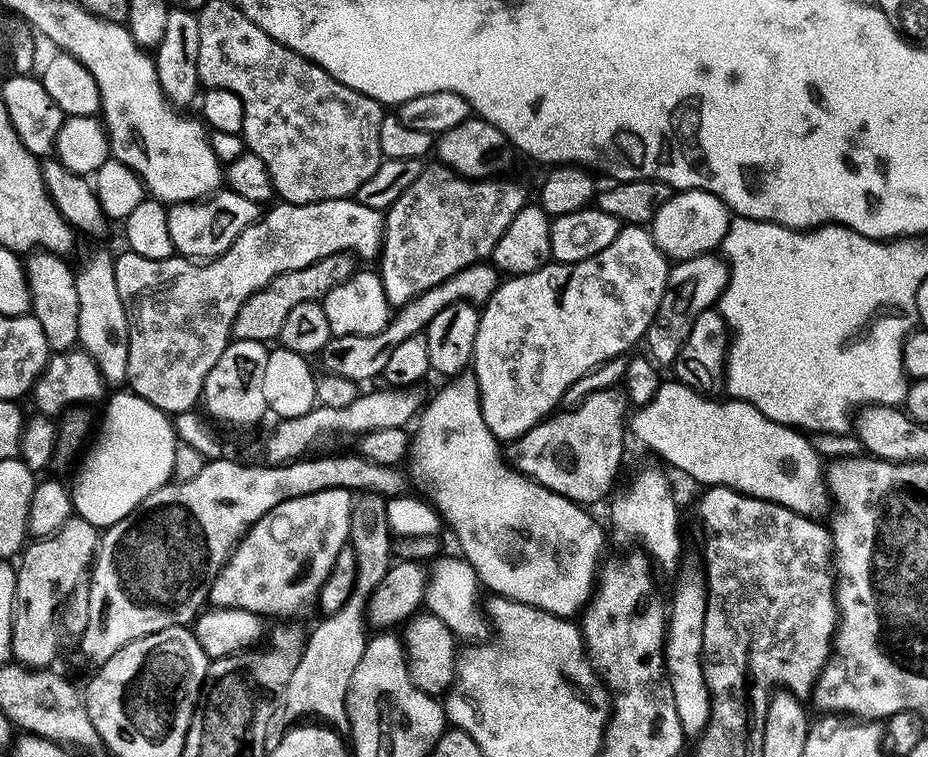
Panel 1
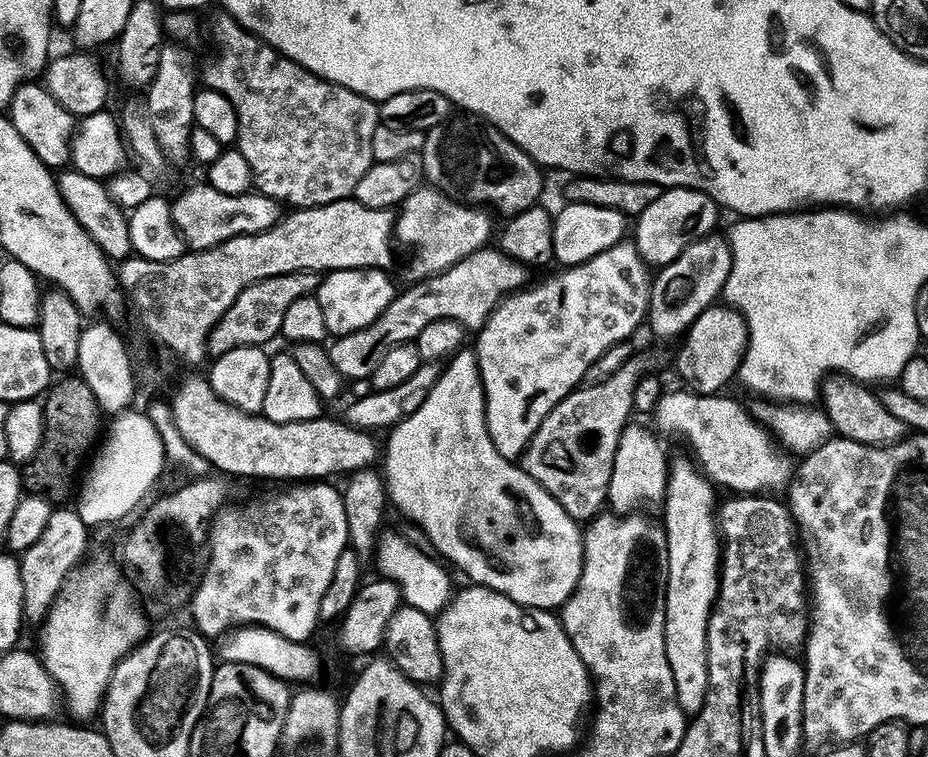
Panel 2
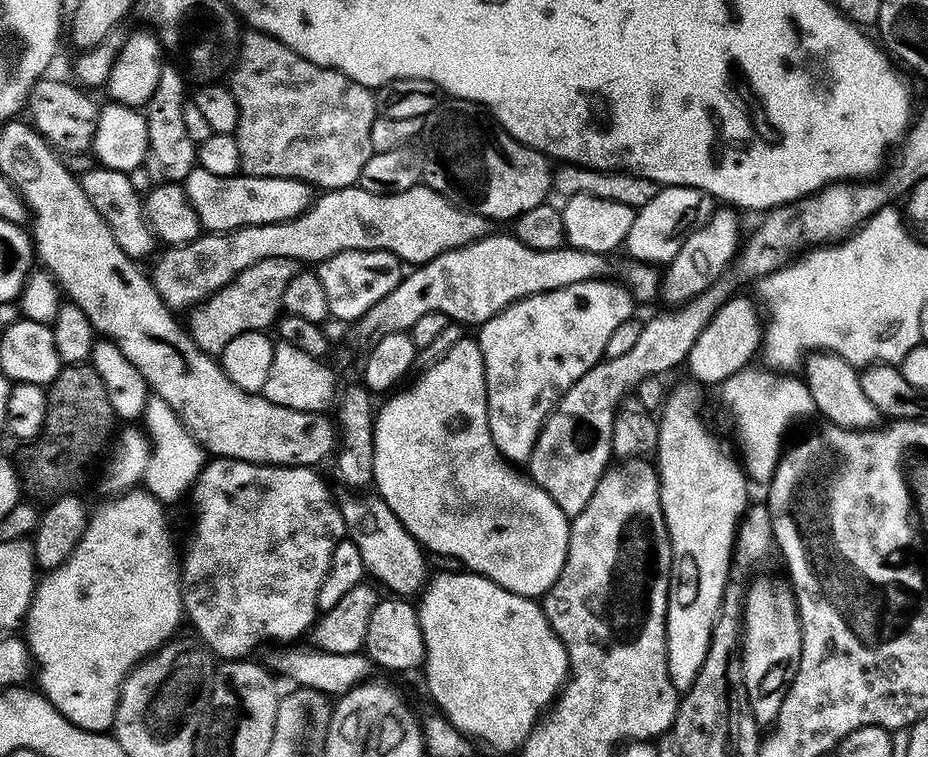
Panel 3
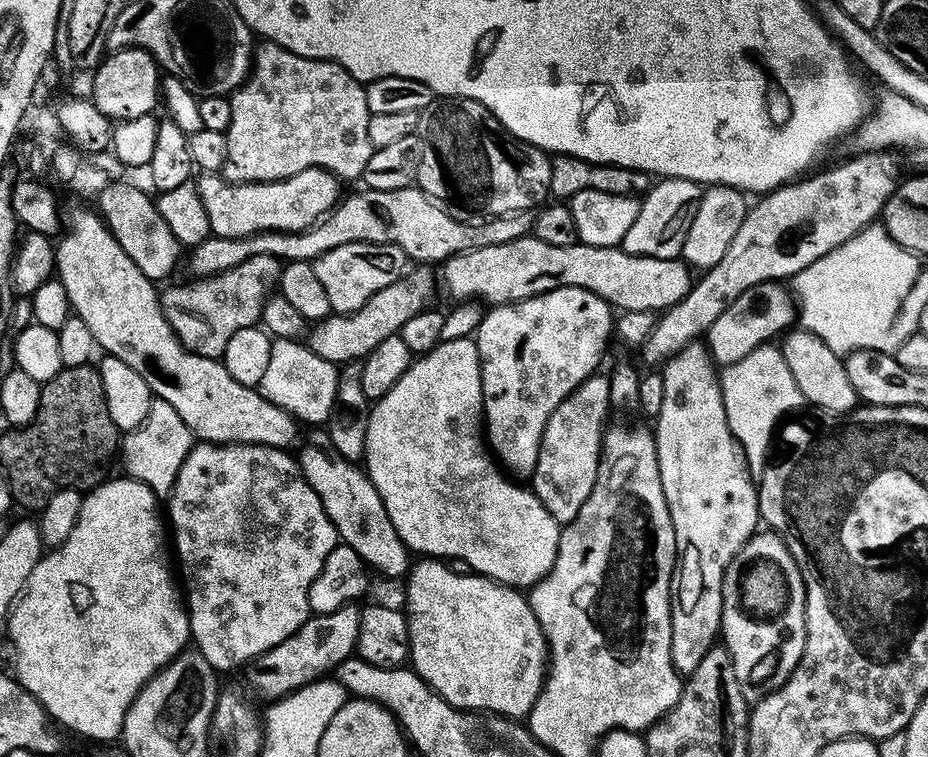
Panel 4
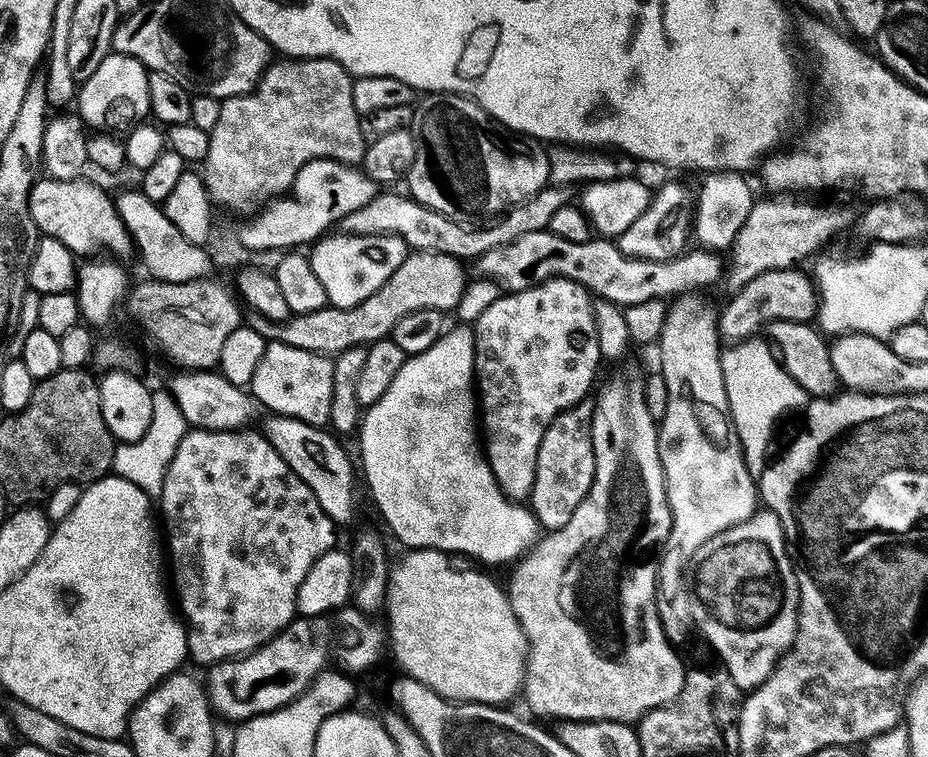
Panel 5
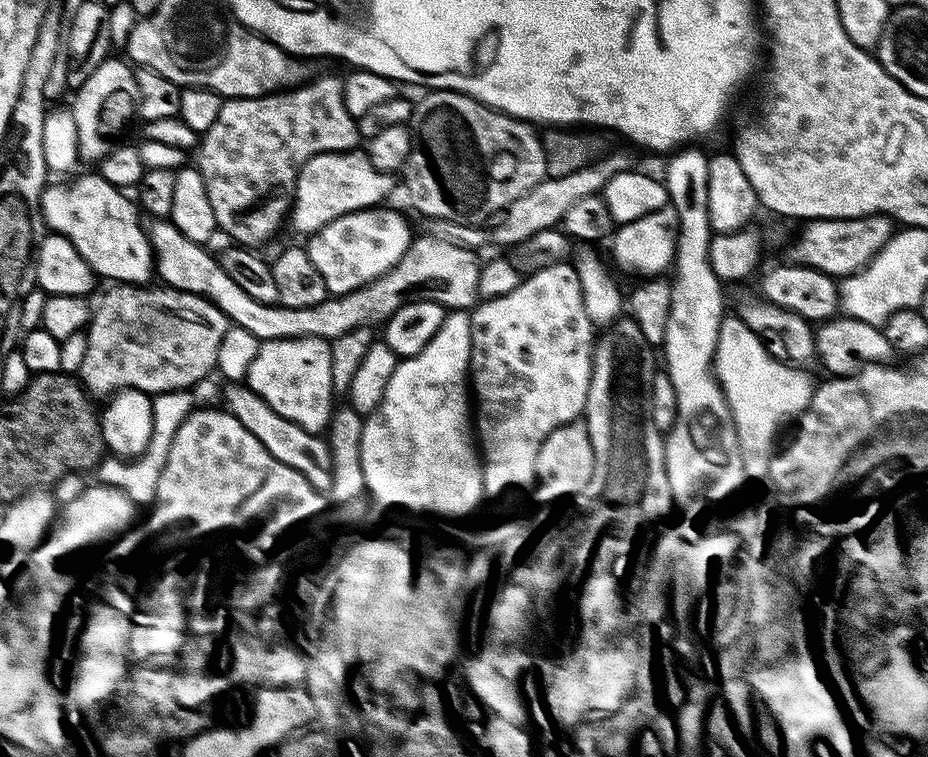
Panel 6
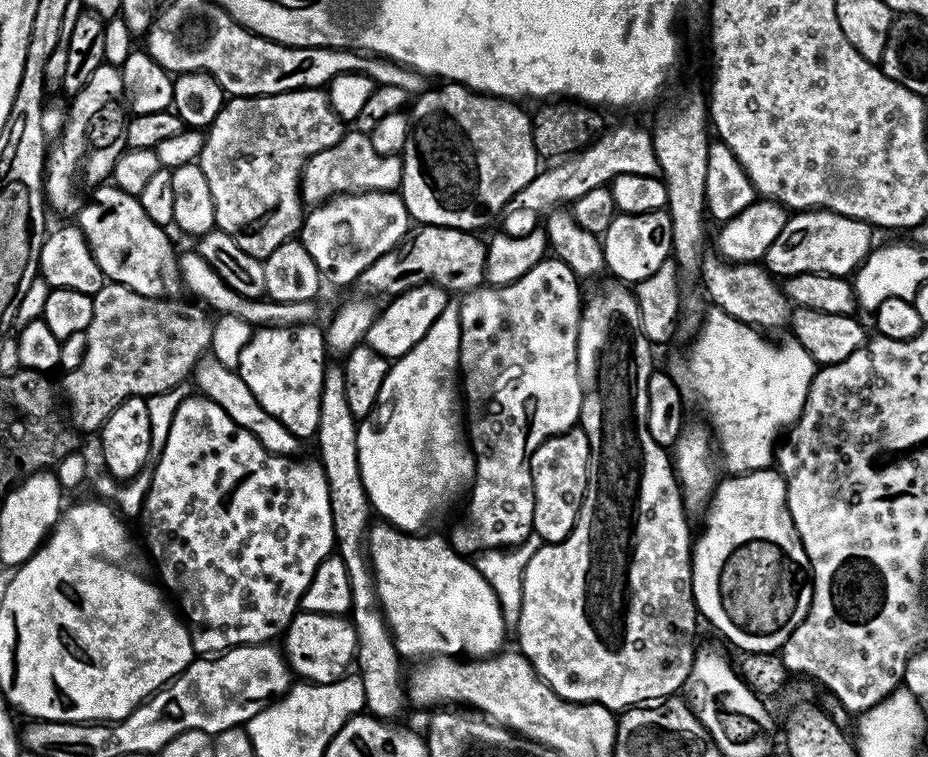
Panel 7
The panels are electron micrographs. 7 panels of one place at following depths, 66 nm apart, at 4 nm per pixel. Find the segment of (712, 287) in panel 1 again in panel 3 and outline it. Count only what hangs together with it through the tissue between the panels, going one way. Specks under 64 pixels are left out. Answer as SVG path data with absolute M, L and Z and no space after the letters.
M720 206L708 217L707 222L689 232L678 254L669 261L661 279L659 295L668 303L665 305L687 304L725 275L726 266L735 261L742 242L737 216L739 215L735 209Z

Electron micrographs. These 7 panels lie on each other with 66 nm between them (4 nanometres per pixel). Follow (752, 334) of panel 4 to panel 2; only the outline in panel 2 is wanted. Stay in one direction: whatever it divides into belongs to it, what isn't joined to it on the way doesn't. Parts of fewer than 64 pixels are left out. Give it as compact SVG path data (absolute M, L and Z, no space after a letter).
M717 302L711 308L702 310L698 318L689 326L679 341L680 349L676 352L676 372L685 380L687 387L693 392L701 394L716 394L727 386L740 371L740 363L744 357L744 351L748 345L748 327L744 321L744 315L735 308L725 306Z

